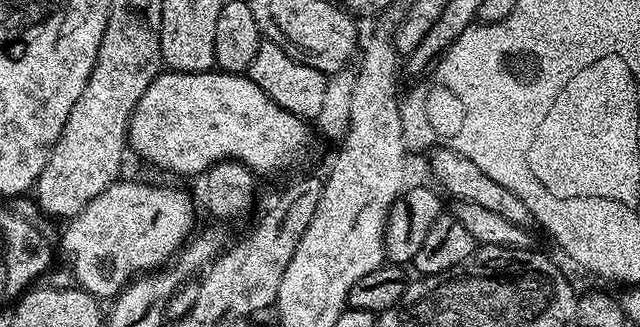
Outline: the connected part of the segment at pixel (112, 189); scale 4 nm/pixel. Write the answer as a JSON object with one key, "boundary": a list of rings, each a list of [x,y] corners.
{"boundary":[[[124,182],[111,183],[65,226],[64,251],[72,262],[75,282],[100,301],[111,300],[137,277],[171,264],[196,223],[196,207],[186,192]]]}

